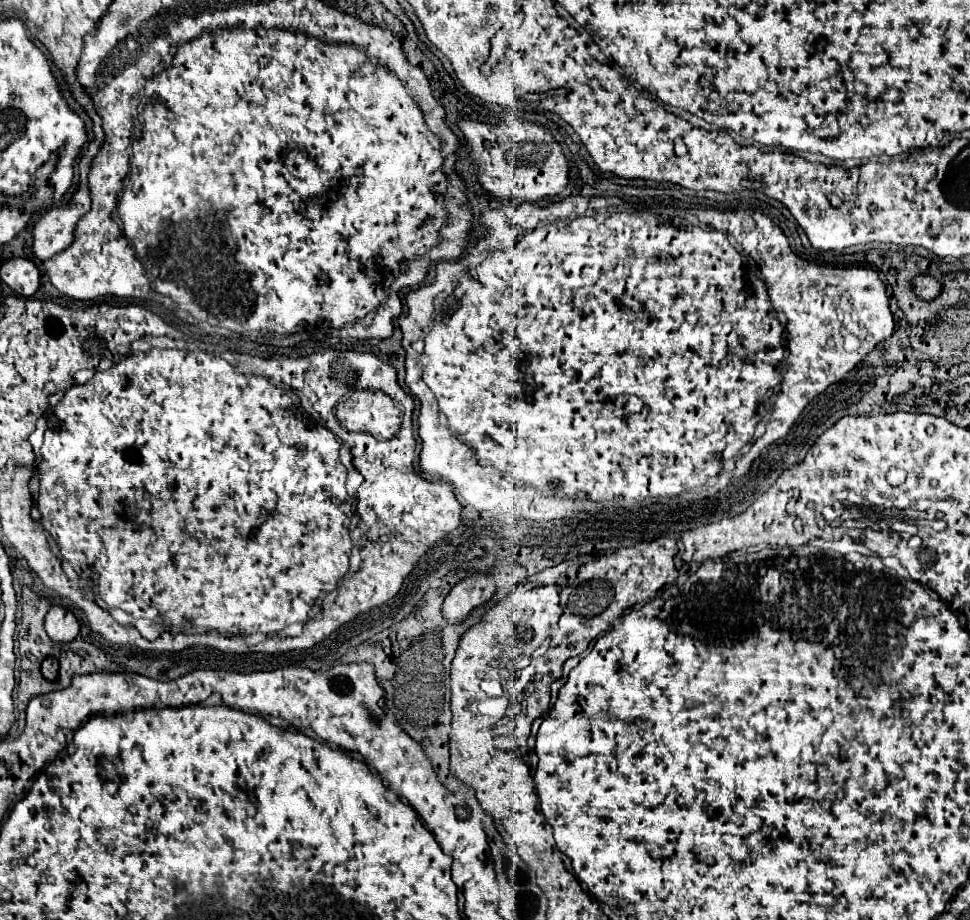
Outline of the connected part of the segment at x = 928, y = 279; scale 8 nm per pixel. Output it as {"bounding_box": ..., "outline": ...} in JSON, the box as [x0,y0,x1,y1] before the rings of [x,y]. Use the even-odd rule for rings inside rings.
{"bounding_box":[914,274,942,300],"outline":[[[924,274],[924,276],[914,278],[914,290],[916,290],[916,294],[918,294],[922,300],[932,300],[932,298],[936,298],[938,292],[942,290],[942,284],[940,284],[936,278]]]}

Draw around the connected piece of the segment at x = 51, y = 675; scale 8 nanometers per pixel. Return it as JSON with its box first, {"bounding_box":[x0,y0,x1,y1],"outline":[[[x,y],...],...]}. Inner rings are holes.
{"bounding_box":[42,658,58,680],"outline":[[[46,658],[42,662],[42,674],[48,678],[48,680],[54,680],[58,676],[58,660],[56,658]]]}

